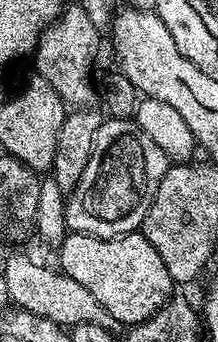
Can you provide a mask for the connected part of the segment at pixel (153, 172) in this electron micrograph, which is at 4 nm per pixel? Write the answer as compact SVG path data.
M108 118L94 136L94 148L90 164L84 169L88 173L88 186L82 186L83 180L67 195L65 220L67 229L78 234L92 234L95 238L118 238L121 234L139 231L144 224L144 217L152 203L152 193L158 188L162 176L170 165L170 159L165 156L146 136L146 132L138 129L135 121L127 118Z

